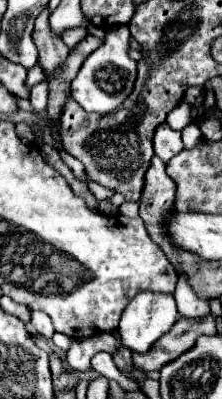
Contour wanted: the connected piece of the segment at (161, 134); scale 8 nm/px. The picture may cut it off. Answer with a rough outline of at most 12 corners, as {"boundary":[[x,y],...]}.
{"boundary":[[167,124],[153,136],[155,156],[163,162],[183,150],[181,132]]}

